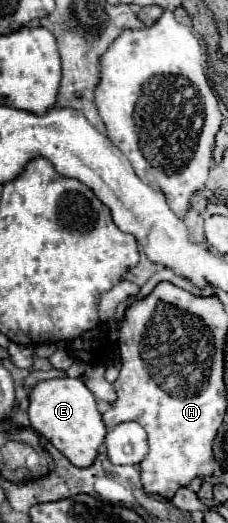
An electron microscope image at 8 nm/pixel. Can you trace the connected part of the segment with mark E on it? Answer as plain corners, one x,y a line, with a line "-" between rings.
62,377
62,379
46,379
40,381
30,391
30,409
28,417
32,427
44,435
72,465
90,467
100,453
100,447
106,437
106,425
102,423
102,415
98,411
96,397
84,385
82,379

